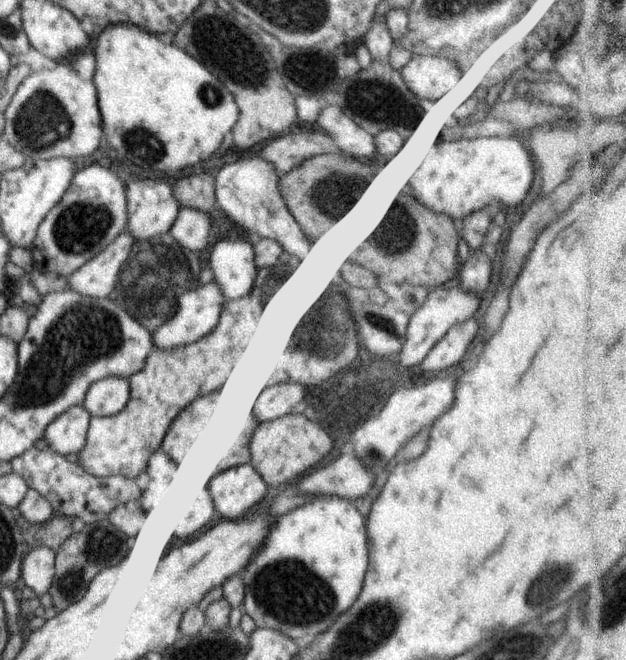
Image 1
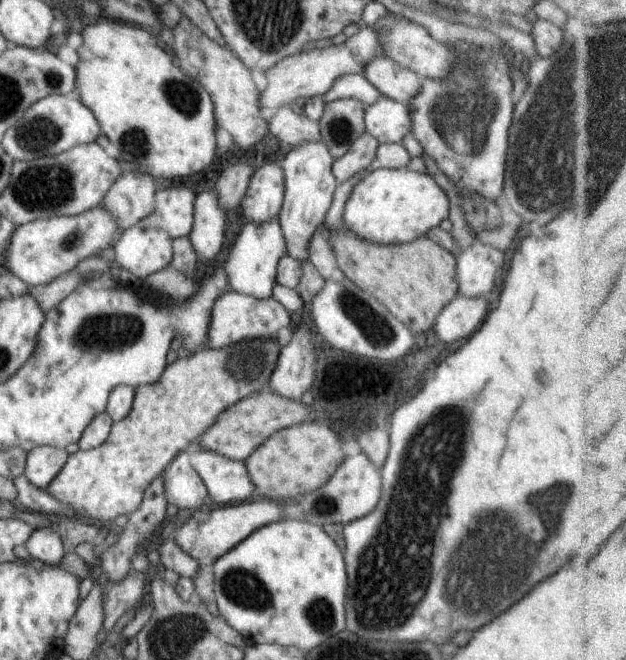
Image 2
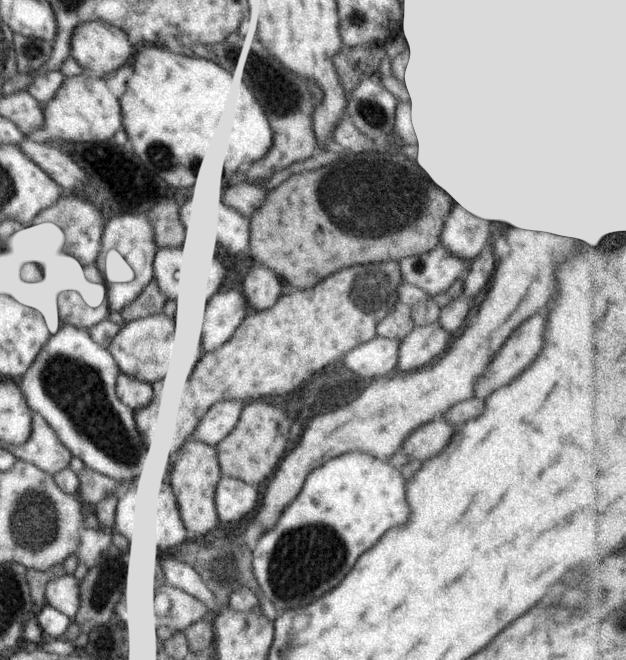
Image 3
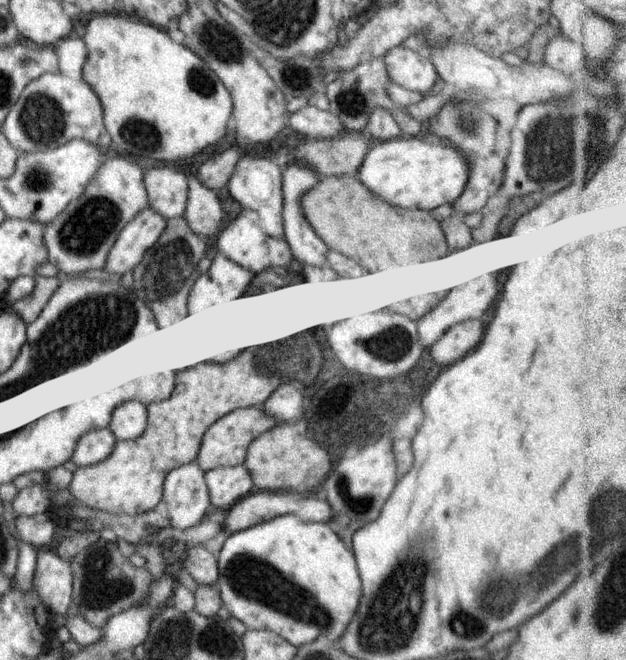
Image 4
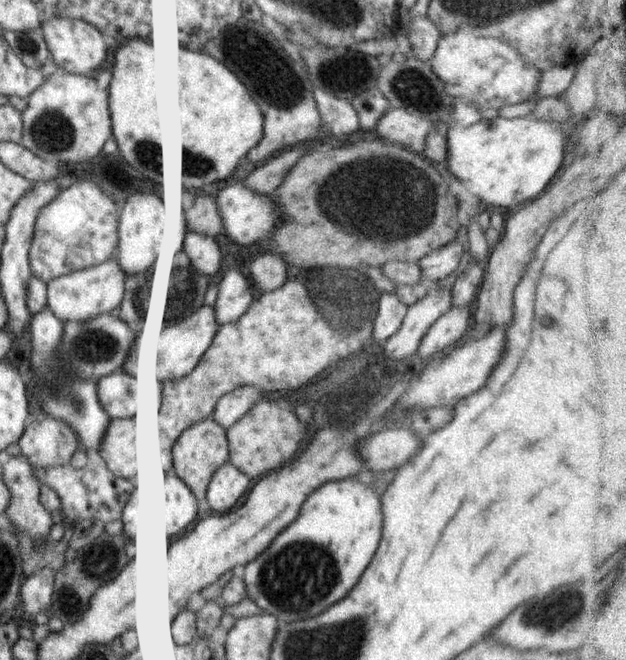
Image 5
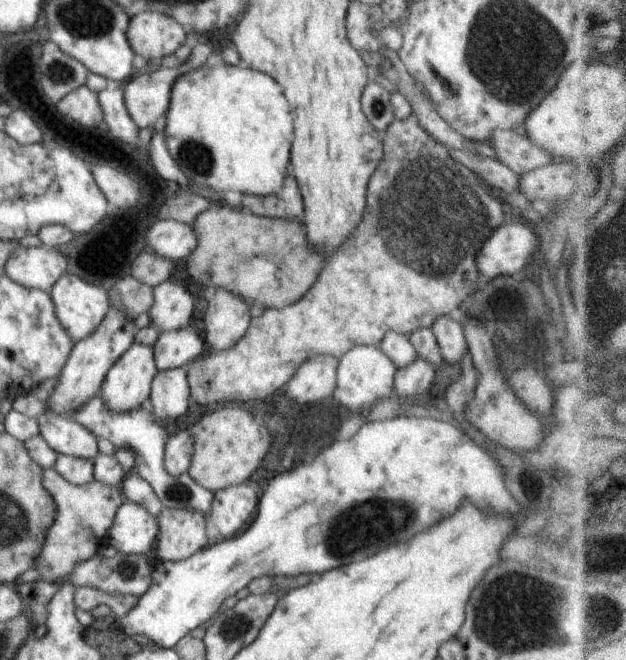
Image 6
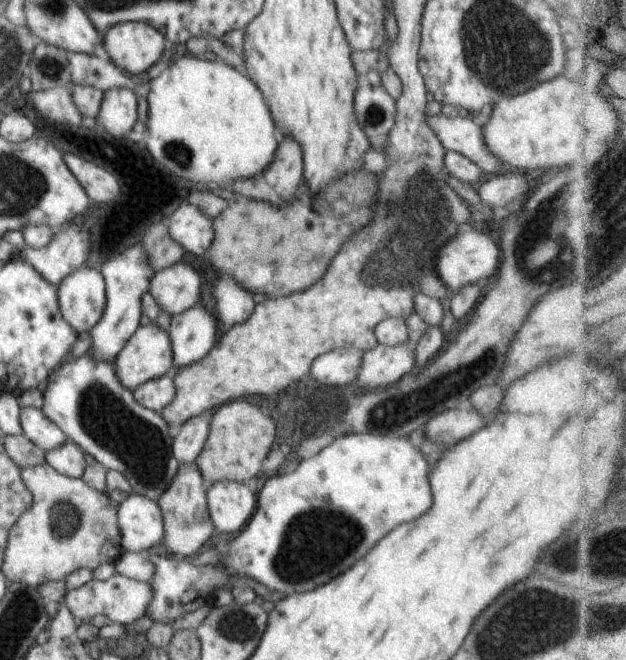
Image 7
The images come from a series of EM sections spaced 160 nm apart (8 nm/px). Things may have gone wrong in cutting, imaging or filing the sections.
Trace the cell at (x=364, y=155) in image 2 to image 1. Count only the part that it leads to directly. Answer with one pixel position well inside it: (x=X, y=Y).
(x=289, y=152)

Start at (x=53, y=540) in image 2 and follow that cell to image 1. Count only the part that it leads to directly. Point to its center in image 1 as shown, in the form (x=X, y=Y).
(x=37, y=570)

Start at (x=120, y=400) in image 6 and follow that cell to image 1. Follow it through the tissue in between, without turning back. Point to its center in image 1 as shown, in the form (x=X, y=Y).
(x=199, y=314)

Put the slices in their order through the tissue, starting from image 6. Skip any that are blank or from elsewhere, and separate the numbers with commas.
6, 7, 3, 5, 1, 4, 2

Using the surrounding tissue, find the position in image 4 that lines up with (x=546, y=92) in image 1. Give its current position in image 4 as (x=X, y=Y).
(x=540, y=86)

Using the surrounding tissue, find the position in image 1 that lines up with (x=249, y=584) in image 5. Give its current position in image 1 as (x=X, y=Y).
(x=248, y=592)

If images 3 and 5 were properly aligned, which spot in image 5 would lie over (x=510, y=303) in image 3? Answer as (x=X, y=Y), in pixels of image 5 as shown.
(x=507, y=301)

